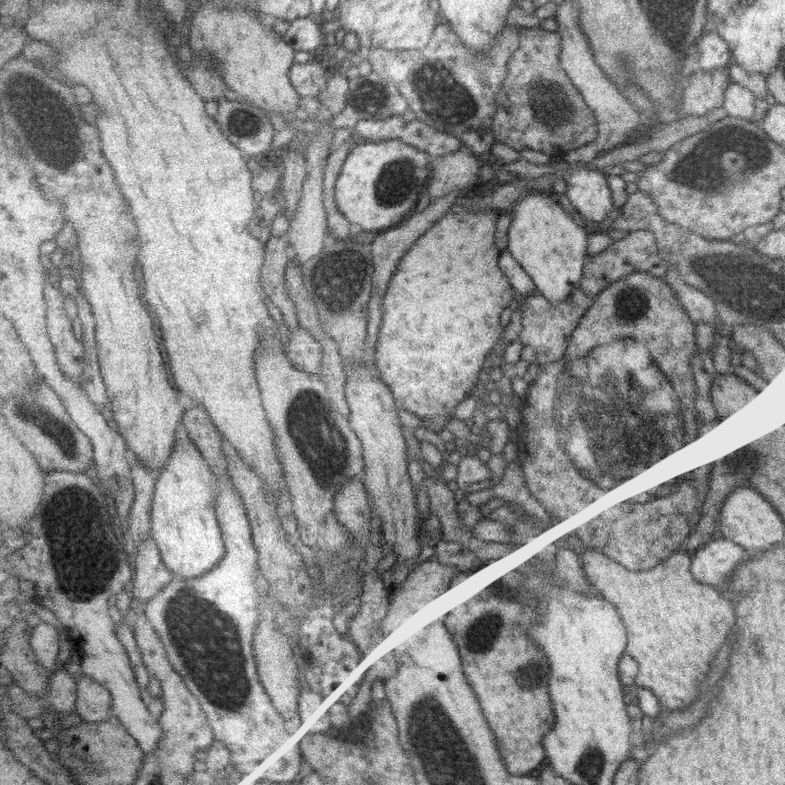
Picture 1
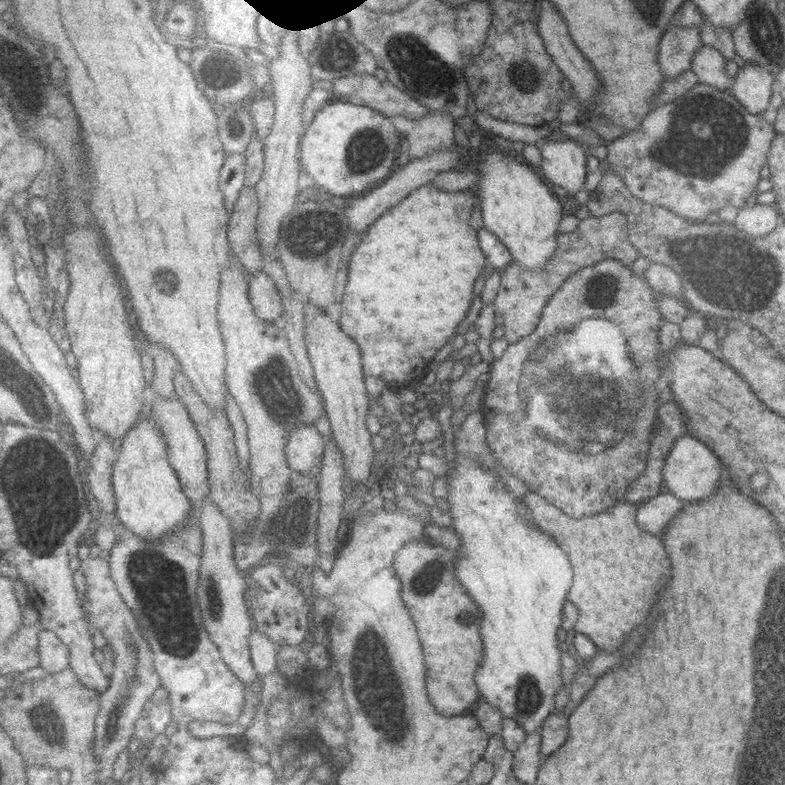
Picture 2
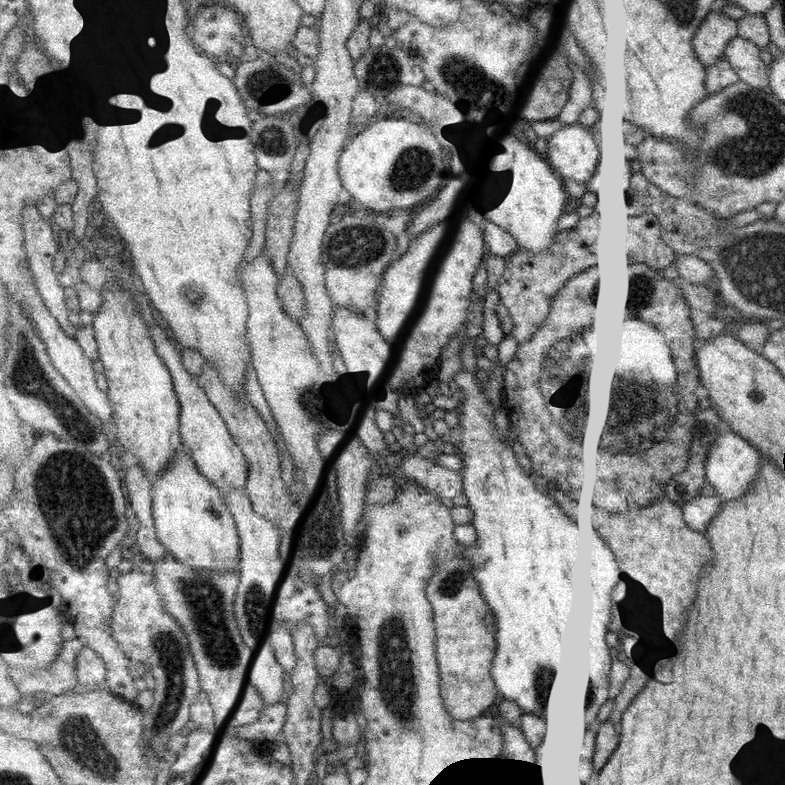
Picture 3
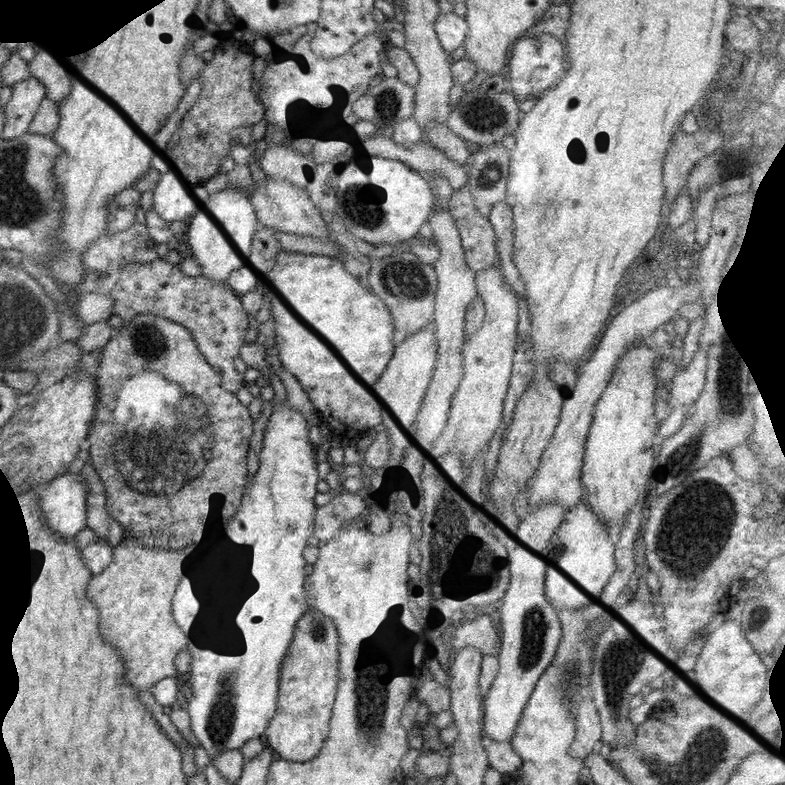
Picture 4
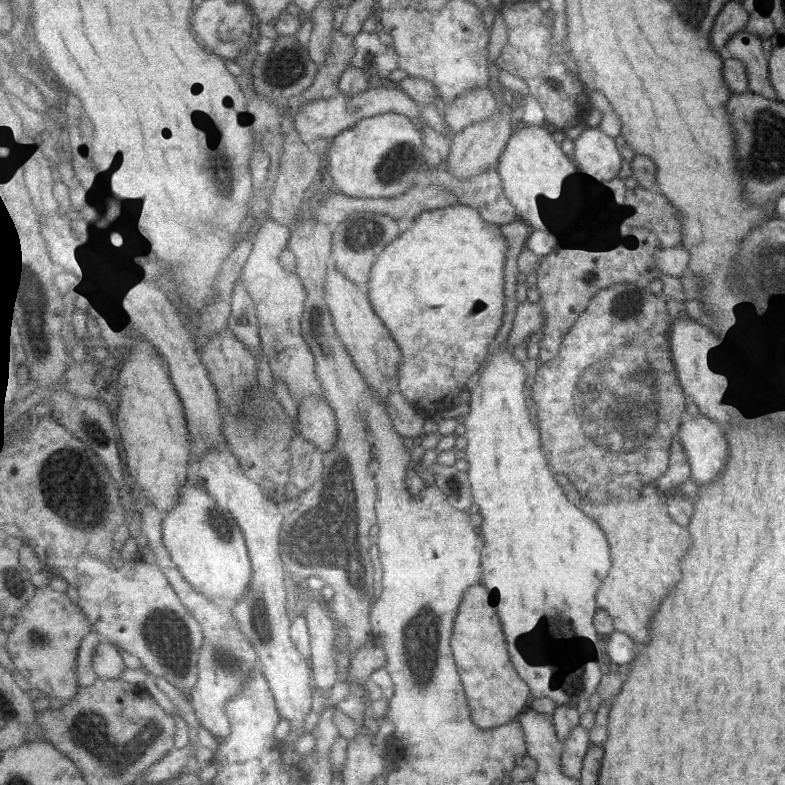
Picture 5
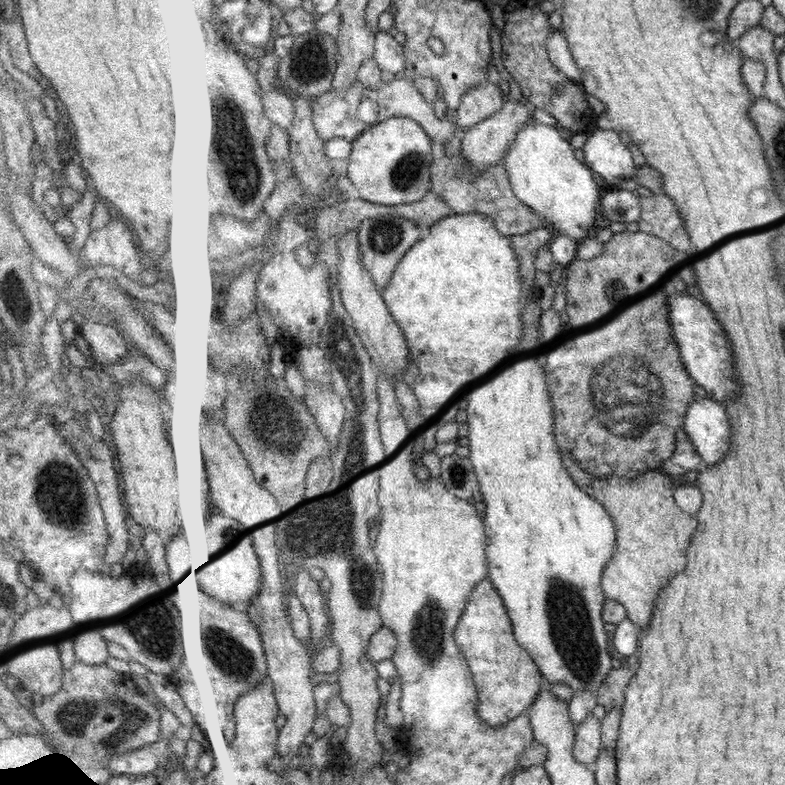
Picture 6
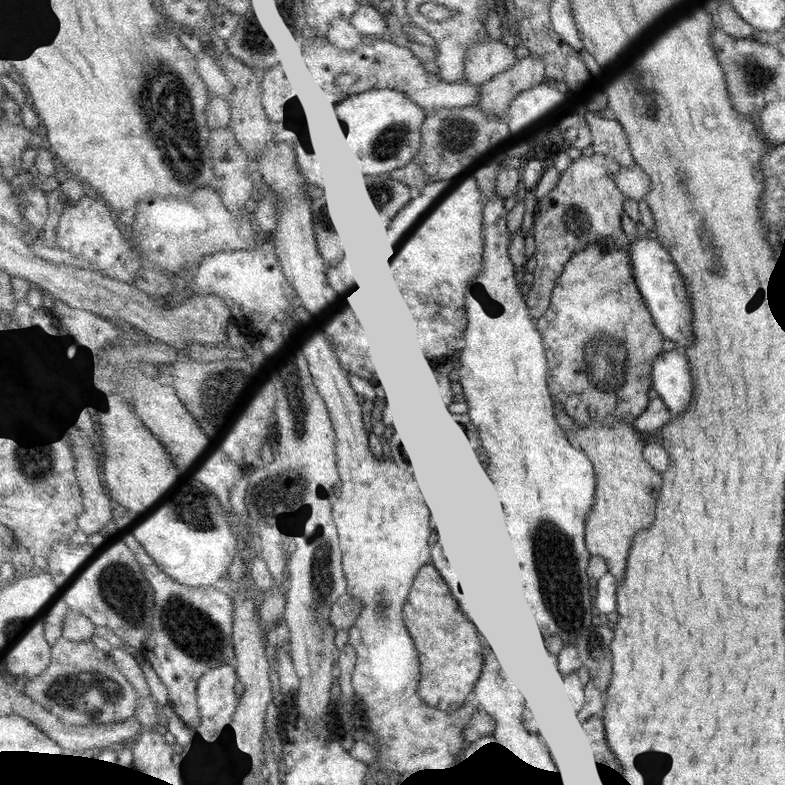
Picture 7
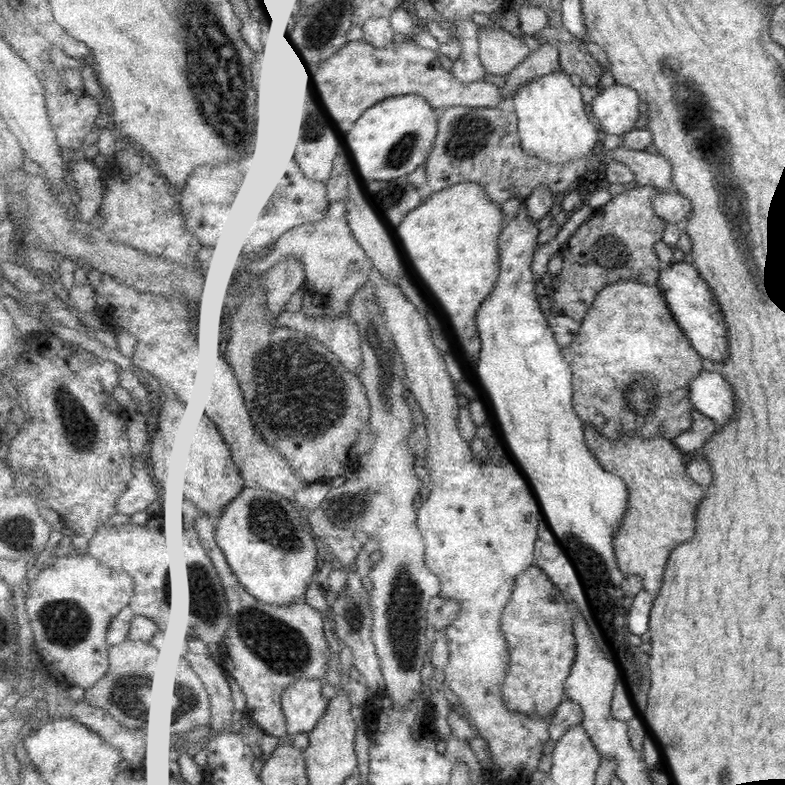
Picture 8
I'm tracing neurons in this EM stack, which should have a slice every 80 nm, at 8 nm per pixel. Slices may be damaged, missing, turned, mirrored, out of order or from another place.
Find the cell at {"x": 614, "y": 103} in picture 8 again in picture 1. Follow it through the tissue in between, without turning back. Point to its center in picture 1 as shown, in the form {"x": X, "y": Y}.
{"x": 589, "y": 190}

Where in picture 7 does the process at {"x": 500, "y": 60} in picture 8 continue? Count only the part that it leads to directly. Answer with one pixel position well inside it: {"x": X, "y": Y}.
{"x": 488, "y": 60}

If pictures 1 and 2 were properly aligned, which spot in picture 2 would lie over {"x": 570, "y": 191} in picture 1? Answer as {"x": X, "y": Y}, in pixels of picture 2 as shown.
{"x": 548, "y": 168}

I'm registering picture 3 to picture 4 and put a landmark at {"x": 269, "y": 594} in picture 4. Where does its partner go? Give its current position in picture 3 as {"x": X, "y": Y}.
{"x": 503, "y": 553}

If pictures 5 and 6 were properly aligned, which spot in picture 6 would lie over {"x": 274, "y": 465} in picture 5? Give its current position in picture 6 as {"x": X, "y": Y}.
{"x": 286, "y": 474}

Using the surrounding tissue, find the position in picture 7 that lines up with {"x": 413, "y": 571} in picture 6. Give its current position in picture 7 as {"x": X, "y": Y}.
{"x": 368, "y": 542}

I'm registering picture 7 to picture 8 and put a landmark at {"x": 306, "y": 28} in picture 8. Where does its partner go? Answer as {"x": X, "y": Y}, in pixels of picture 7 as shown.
{"x": 249, "y": 24}

